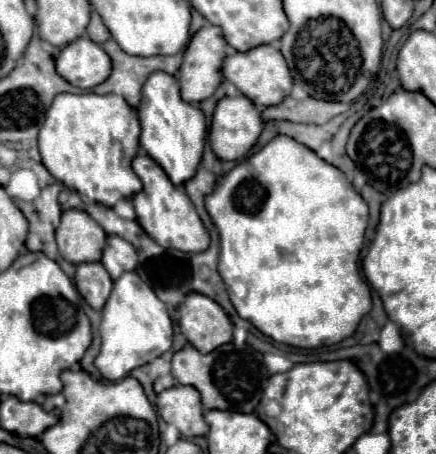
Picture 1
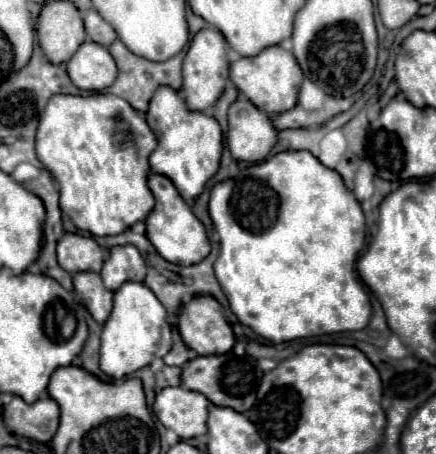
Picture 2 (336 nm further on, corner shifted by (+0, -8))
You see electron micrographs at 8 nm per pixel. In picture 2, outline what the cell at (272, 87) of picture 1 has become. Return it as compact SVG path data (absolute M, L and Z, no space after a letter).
M271 46L253 58L241 58L241 60L233 62L231 64L231 82L259 110L263 110L267 114L279 114L279 112L291 110L297 104L297 94L299 94L299 86L303 82L303 72L291 52L283 50L281 46Z

